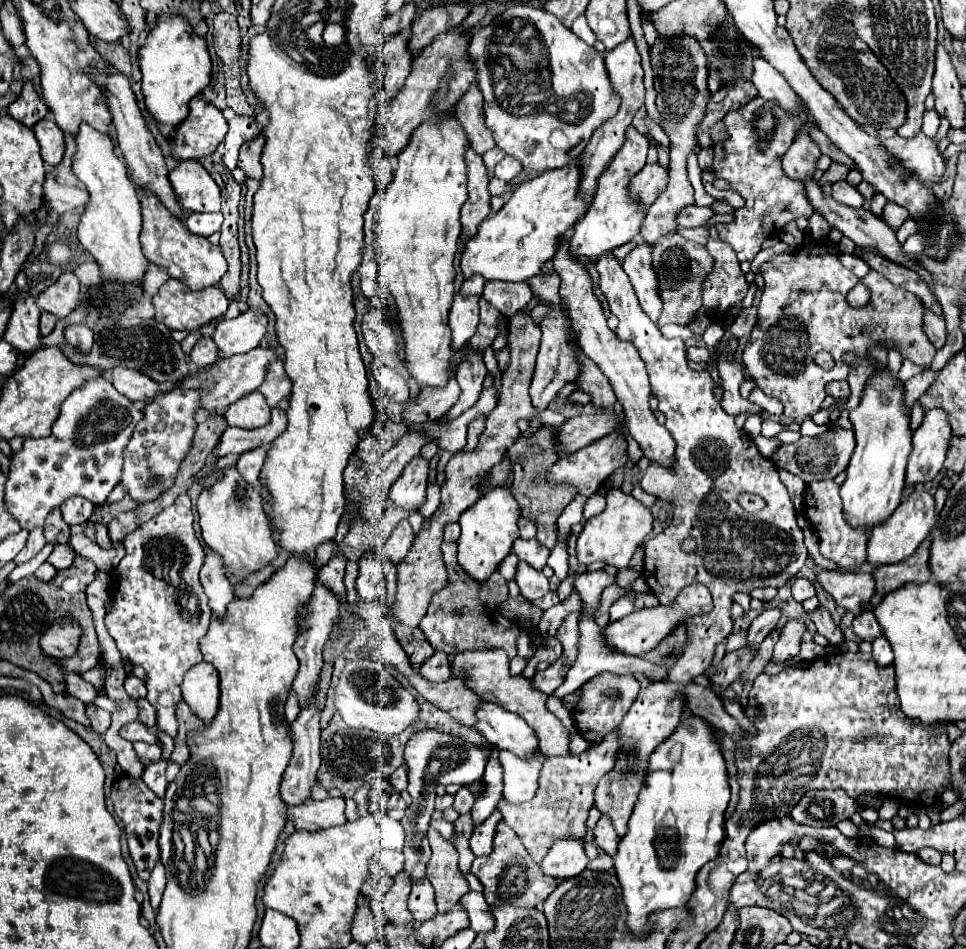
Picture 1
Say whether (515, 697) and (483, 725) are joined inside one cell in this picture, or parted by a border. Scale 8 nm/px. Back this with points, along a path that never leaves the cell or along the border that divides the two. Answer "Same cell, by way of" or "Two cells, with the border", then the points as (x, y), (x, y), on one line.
Two cells, with the border (481, 701), (497, 704), (504, 708), (504, 710), (513, 712), (520, 716), (520, 718), (523, 718), (538, 737), (540, 753)

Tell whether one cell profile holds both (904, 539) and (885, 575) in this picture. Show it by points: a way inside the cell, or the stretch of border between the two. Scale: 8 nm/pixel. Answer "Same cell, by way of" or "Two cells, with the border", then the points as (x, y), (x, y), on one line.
Two cells, with the border (875, 567), (895, 564), (905, 560), (930, 536)

